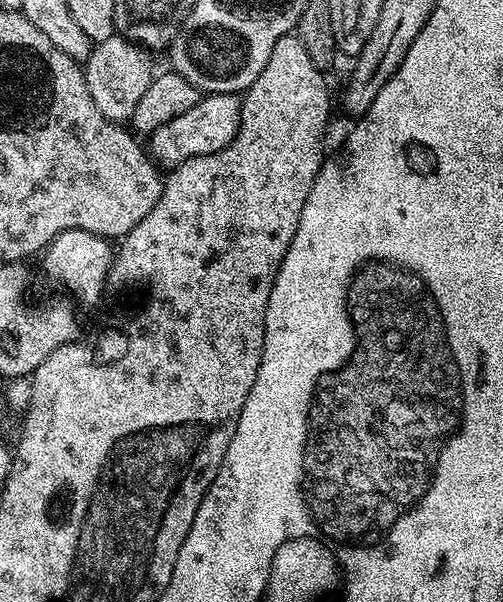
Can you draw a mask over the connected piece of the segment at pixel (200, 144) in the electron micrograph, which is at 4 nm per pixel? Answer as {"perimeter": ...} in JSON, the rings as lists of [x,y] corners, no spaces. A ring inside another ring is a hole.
{"perimeter":[[[231,92],[205,95],[190,110],[186,110],[186,114],[178,114],[178,118],[166,122],[166,126],[158,126],[158,130],[151,132],[151,159],[157,165],[171,170],[191,156],[221,152],[238,134],[241,103],[241,97]]]}

